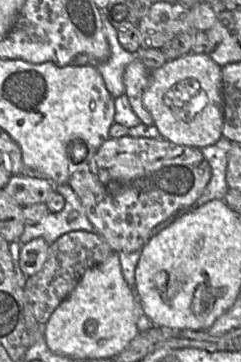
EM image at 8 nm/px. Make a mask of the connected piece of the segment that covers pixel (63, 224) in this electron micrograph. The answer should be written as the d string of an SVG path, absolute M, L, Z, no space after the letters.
M68 184L54 186L55 191L64 197L63 209L57 213L49 212L35 225L26 225L20 237L21 243L25 244L32 239L42 237L51 245L60 236L70 231L96 232L75 191Z

